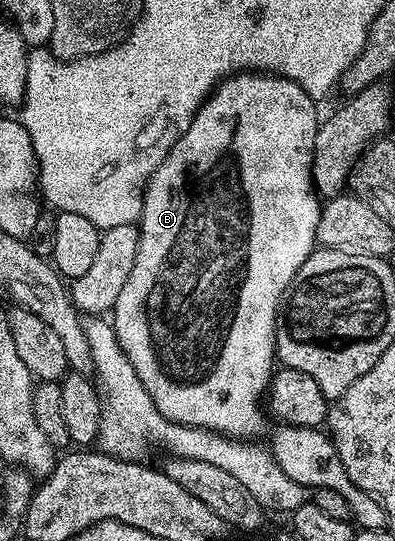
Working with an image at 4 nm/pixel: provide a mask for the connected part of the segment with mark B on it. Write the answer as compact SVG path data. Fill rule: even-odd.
M240 72L230 75L216 85L213 93L200 106L189 128L173 144L173 148L161 160L143 191L143 217L139 219L139 247L137 260L133 260L133 272L117 296L113 311L113 325L117 340L130 358L135 371L141 376L145 390L153 396L163 416L186 426L200 426L216 430L218 434L232 437L251 436L259 422L259 408L255 401L259 393L268 389L273 377L275 353L275 317L279 315L279 304L290 286L293 276L305 264L305 260L316 249L315 229L319 223L320 199L312 187L311 157L314 137L317 136L321 115L315 111L316 99L310 98L293 80L266 72Z

